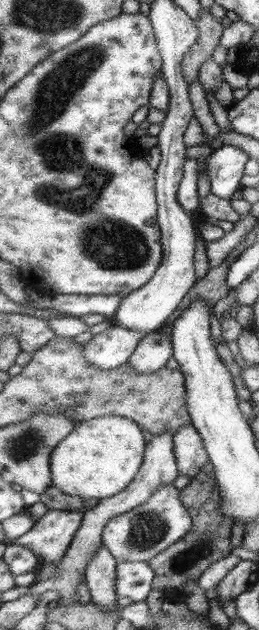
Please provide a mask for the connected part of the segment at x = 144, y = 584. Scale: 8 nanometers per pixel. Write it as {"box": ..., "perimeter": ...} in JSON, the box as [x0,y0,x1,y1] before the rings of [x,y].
{"box":[114,561,154,609],"perimeter":[[[116,561],[114,591],[117,607],[122,609],[145,600],[153,578],[154,573],[145,561]]]}

